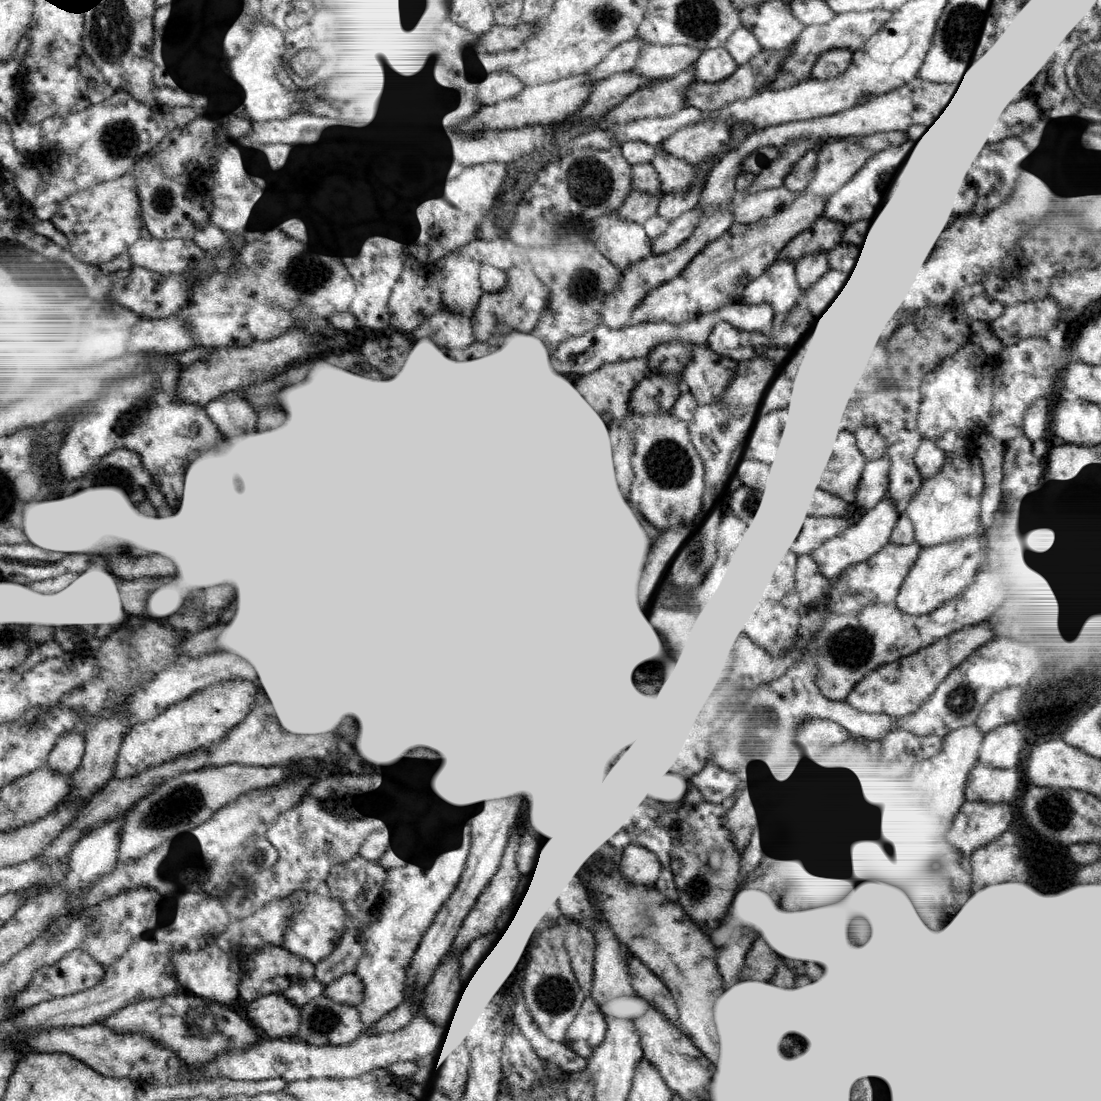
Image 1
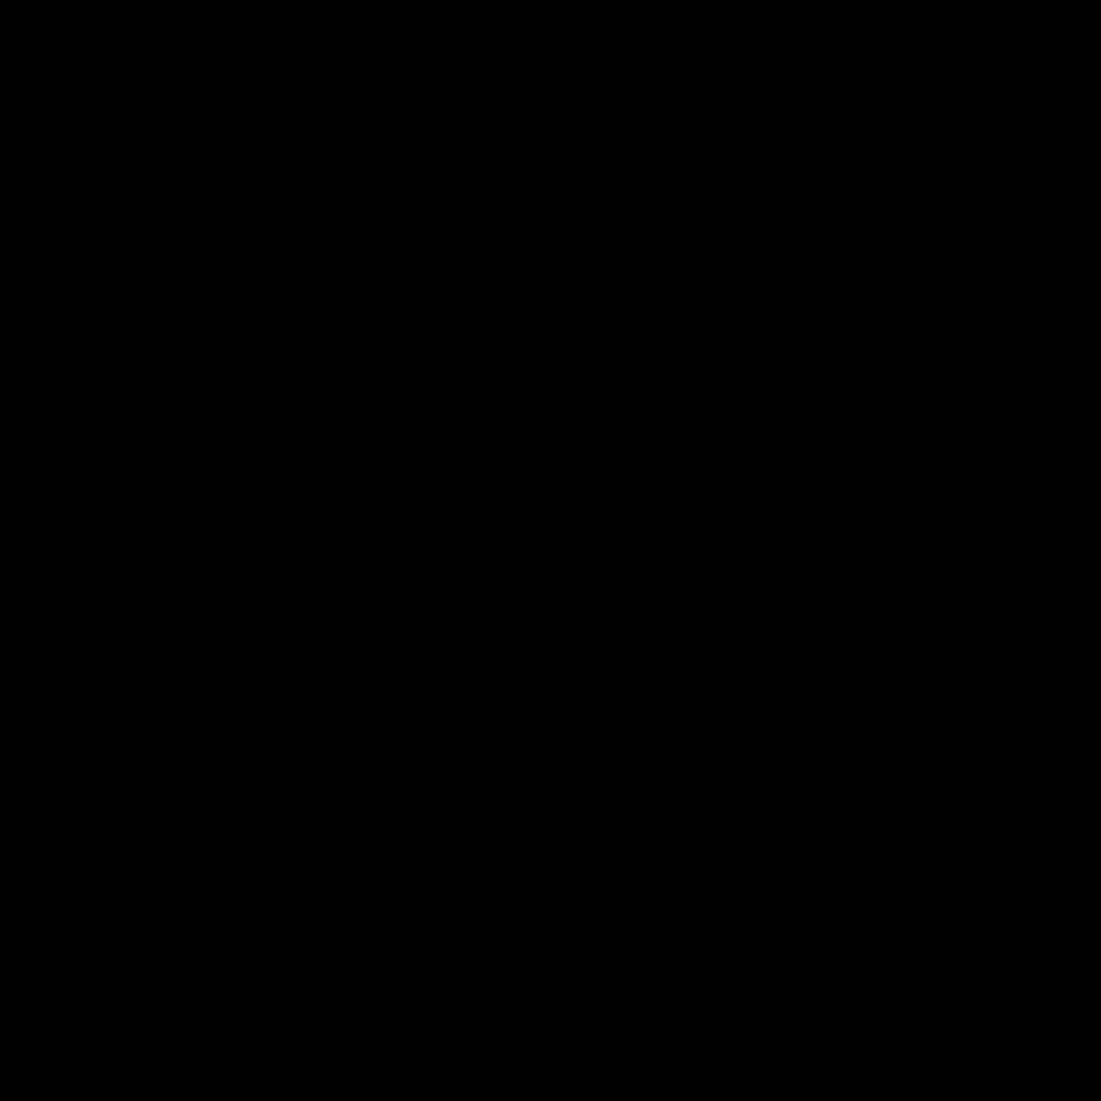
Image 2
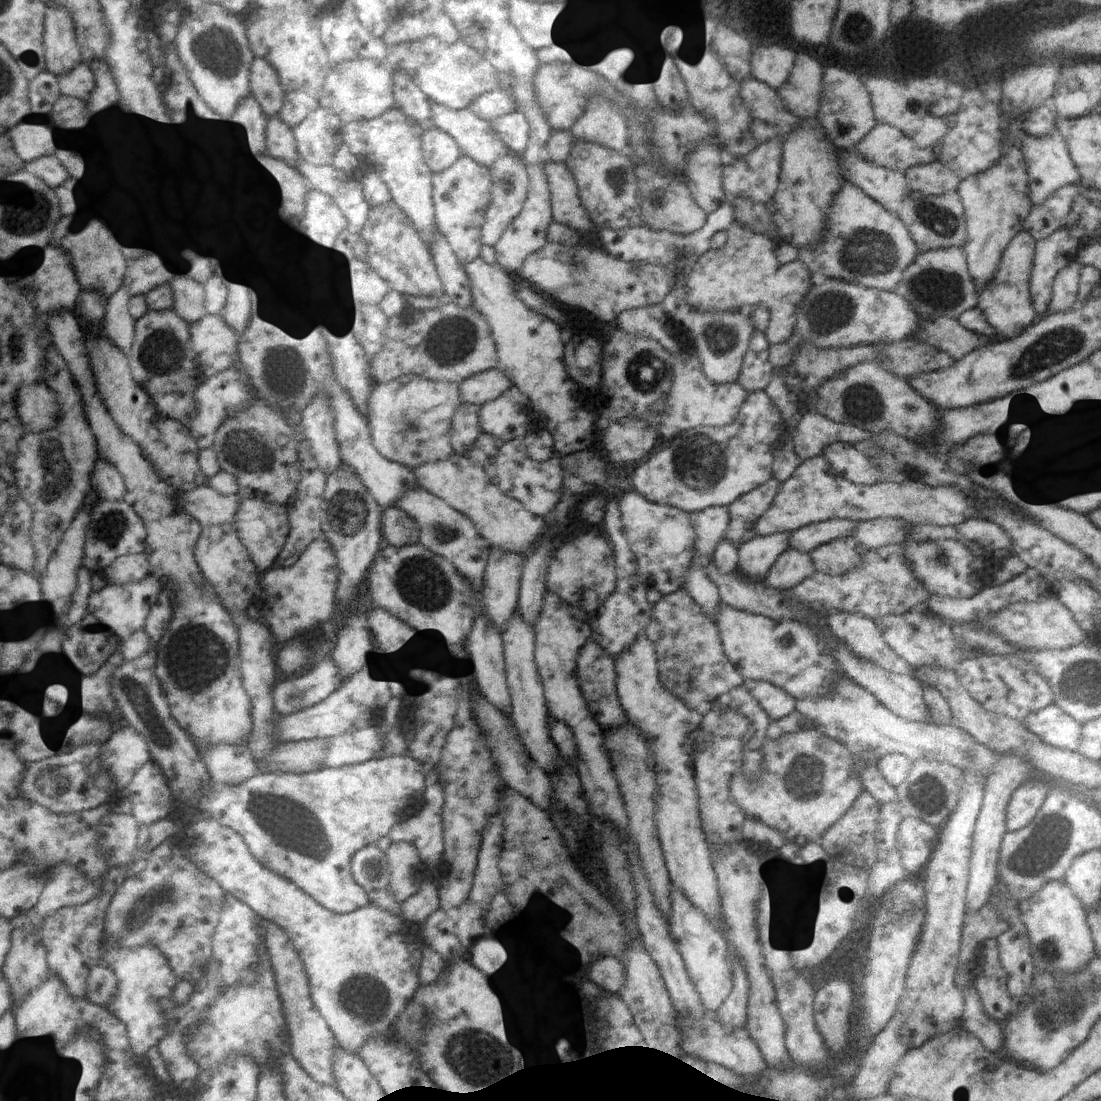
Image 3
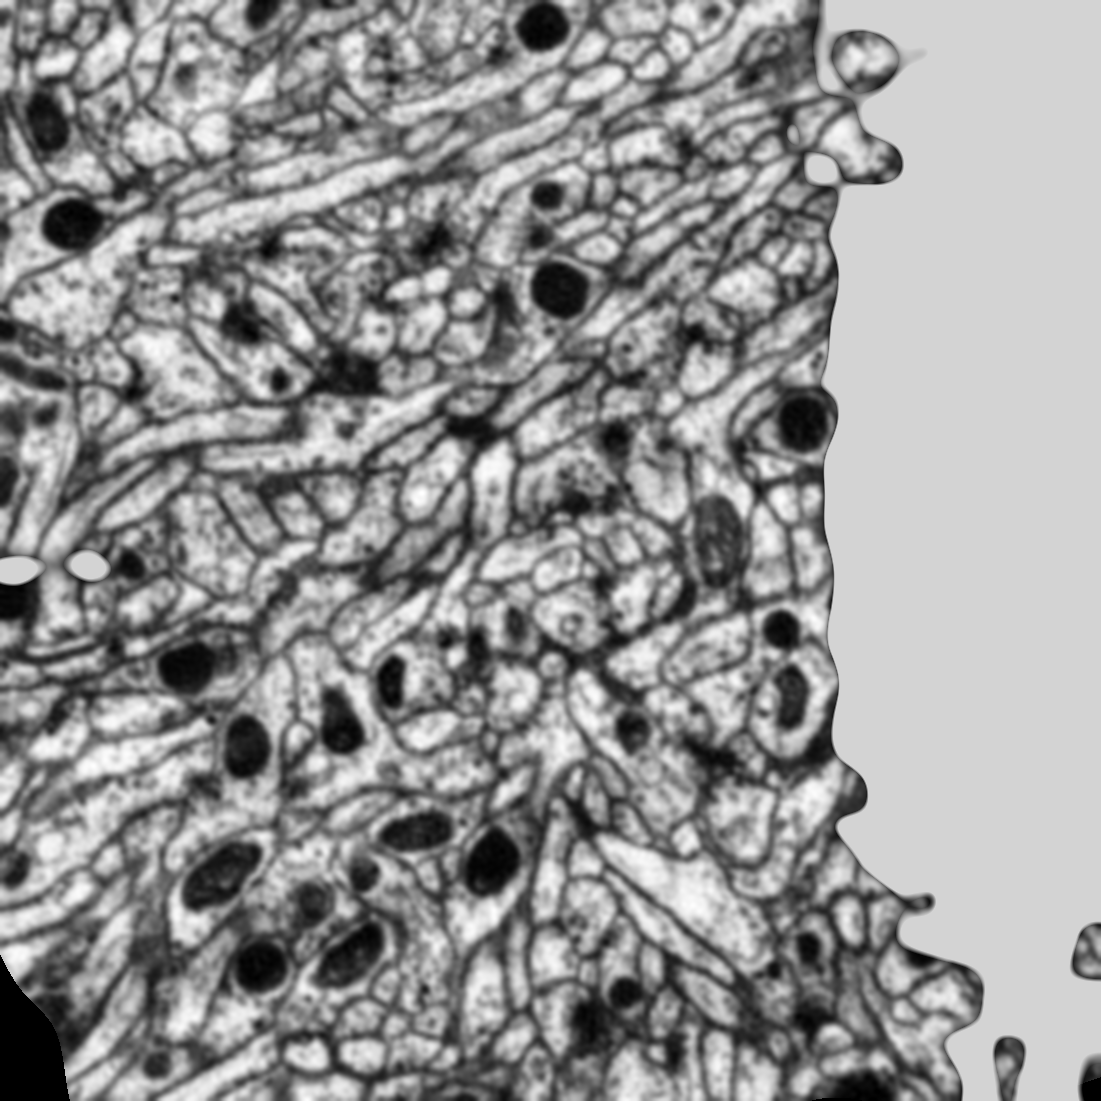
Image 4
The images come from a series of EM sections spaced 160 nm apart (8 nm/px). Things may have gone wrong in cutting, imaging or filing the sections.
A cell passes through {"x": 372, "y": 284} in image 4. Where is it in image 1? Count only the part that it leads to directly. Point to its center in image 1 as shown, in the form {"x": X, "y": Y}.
{"x": 373, "y": 253}

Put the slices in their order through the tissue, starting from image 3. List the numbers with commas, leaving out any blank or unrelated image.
3, 1, 4

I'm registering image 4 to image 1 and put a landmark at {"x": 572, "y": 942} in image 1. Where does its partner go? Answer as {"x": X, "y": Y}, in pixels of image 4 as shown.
{"x": 633, "y": 933}

